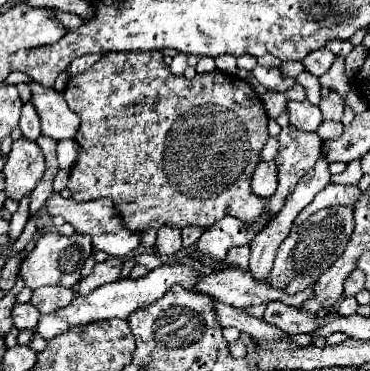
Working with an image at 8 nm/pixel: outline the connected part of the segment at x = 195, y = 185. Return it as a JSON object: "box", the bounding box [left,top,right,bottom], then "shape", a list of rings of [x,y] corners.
{"box":[65,51,269,231],"shape":[[[123,51],[123,53],[107,53],[103,59],[99,59],[93,67],[89,67],[85,73],[79,73],[75,77],[69,79],[67,89],[65,89],[65,99],[69,109],[73,109],[79,117],[81,117],[81,127],[79,127],[79,135],[75,137],[75,141],[81,145],[81,157],[77,161],[77,165],[71,171],[69,177],[69,189],[73,193],[75,201],[91,201],[91,199],[99,199],[99,197],[111,197],[117,205],[117,209],[121,211],[127,229],[131,231],[147,231],[147,229],[159,229],[159,225],[179,225],[179,227],[187,227],[187,225],[199,225],[209,229],[211,225],[215,225],[221,217],[239,217],[241,221],[255,221],[255,217],[259,217],[259,211],[263,211],[263,205],[267,203],[267,199],[263,197],[255,197],[251,193],[251,173],[255,171],[255,167],[259,165],[259,153],[265,147],[269,133],[267,133],[267,113],[263,107],[263,101],[257,97],[255,89],[239,79],[239,77],[229,77],[227,73],[221,71],[211,71],[211,73],[203,73],[203,75],[195,75],[193,79],[185,79],[183,75],[173,75],[167,67],[167,63],[163,61],[163,53],[161,51]]]}

